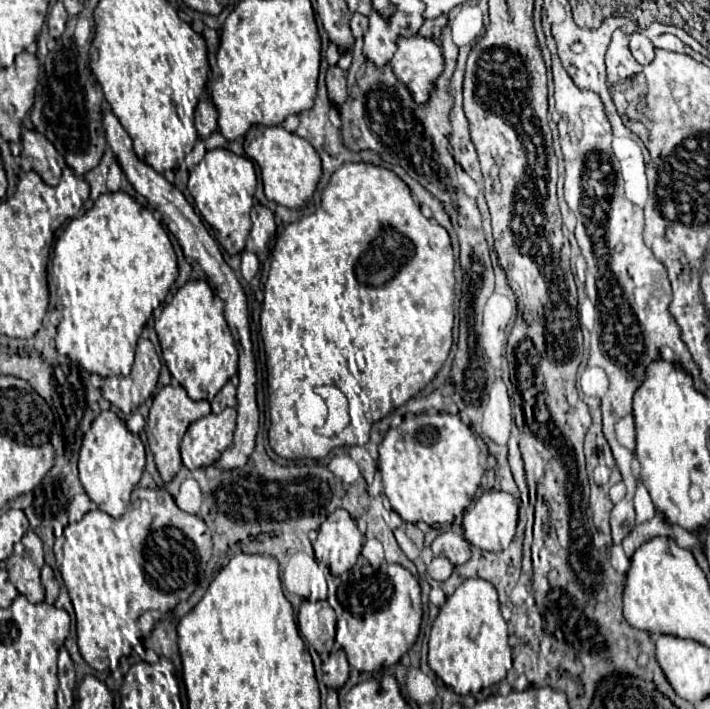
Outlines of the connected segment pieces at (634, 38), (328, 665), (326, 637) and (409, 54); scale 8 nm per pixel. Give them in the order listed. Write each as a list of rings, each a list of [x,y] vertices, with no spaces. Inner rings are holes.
[[[635,32],[631,34],[631,42],[629,42],[629,48],[631,48],[631,54],[633,58],[639,62],[639,64],[649,64],[653,60],[653,44],[647,36],[643,36],[641,32]]]
[[[337,650],[329,654],[329,658],[323,662],[323,682],[329,688],[341,688],[349,678],[349,662],[343,650]]]
[[[303,600],[299,614],[297,614],[297,622],[307,644],[311,644],[321,656],[332,651],[336,636],[337,616],[335,618],[335,612],[327,602]]]
[[[421,36],[401,38],[397,46],[391,60],[395,76],[411,90],[417,102],[425,102],[433,90],[433,82],[443,72],[441,48]]]

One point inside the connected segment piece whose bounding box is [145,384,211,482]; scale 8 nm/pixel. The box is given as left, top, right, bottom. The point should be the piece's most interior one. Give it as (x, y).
(172, 411)

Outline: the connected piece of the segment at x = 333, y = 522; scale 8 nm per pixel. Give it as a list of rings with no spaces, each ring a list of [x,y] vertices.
[[[339,508],[333,514],[327,516],[327,520],[321,524],[318,530],[317,540],[313,543],[313,549],[316,558],[324,558],[327,556],[329,560],[329,568],[333,576],[339,576],[343,572],[347,572],[359,558],[361,554],[361,544],[363,544],[363,534],[359,532],[355,520],[349,516],[347,510]]]

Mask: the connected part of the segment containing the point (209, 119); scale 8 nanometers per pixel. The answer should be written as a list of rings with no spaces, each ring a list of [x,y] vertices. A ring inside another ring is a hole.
[[[201,100],[195,112],[195,128],[199,138],[209,138],[217,130],[217,110],[209,100]]]

